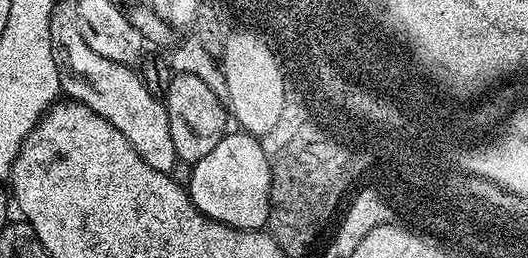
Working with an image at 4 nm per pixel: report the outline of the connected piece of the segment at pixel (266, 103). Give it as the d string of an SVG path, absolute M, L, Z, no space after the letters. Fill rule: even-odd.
M237 35L233 43L223 43L222 52L219 64L231 93L231 115L238 119L240 130L258 137L265 135L280 114L282 103L281 76L277 67L273 67L273 55L269 55L253 35Z

